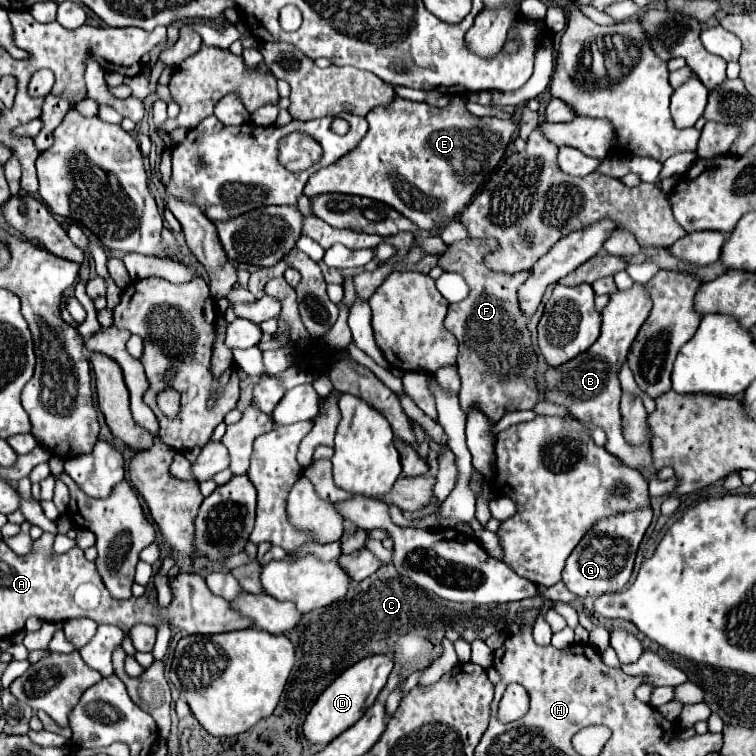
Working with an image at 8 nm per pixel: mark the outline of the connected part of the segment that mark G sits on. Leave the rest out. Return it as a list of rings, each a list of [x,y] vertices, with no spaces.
[[[639,507],[635,511],[625,511],[617,513],[611,517],[599,519],[577,543],[573,553],[567,559],[567,565],[563,569],[563,583],[567,589],[575,595],[583,597],[599,597],[603,593],[613,593],[621,591],[623,585],[629,581],[633,563],[635,563],[635,553],[637,547],[653,519],[653,509]]]

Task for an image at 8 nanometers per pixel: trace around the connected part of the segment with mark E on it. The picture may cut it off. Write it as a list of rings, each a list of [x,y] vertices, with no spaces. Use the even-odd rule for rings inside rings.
[[[395,97],[387,105],[379,105],[367,113],[369,131],[359,141],[359,145],[343,155],[333,167],[319,169],[309,177],[305,185],[305,195],[315,197],[323,193],[347,193],[369,197],[375,201],[383,201],[409,217],[419,229],[431,231],[453,221],[461,211],[471,203],[475,193],[485,183],[487,175],[495,171],[499,161],[503,159],[507,145],[513,139],[517,125],[513,119],[499,117],[475,117],[465,109],[463,97],[453,97],[451,103],[443,109],[431,107],[427,103],[415,103],[401,97]]]

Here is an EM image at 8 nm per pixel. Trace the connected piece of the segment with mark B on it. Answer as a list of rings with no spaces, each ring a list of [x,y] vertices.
[[[633,283],[631,289],[627,291],[615,291],[607,303],[607,307],[601,311],[601,335],[599,339],[579,357],[575,357],[573,361],[549,369],[545,373],[545,381],[547,381],[547,395],[545,401],[555,403],[555,405],[565,405],[569,407],[571,415],[577,417],[579,421],[589,421],[595,423],[599,427],[605,429],[607,433],[607,443],[605,449],[619,457],[625,465],[639,469],[641,465],[649,467],[649,471],[653,473],[653,479],[649,483],[649,495],[651,497],[659,497],[659,495],[669,495],[677,481],[669,479],[669,481],[657,481],[657,473],[651,465],[651,447],[631,447],[625,439],[623,439],[623,431],[621,431],[621,413],[619,413],[619,401],[621,401],[621,383],[619,383],[619,371],[621,365],[625,363],[625,357],[629,353],[629,347],[639,331],[639,327],[645,323],[649,311],[651,311],[651,299],[649,293],[645,291],[645,285],[641,283]]]

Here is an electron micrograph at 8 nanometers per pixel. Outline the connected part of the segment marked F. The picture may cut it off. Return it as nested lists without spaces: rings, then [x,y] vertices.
[[[463,239],[449,245],[437,263],[445,271],[463,275],[471,289],[467,299],[449,305],[445,317],[445,327],[459,339],[460,407],[465,415],[479,409],[491,421],[499,421],[507,411],[533,409],[543,399],[537,381],[539,361],[527,329],[531,319],[521,311],[517,297],[519,287],[531,277],[531,269],[509,275],[487,267],[485,257],[497,249],[495,239]]]

